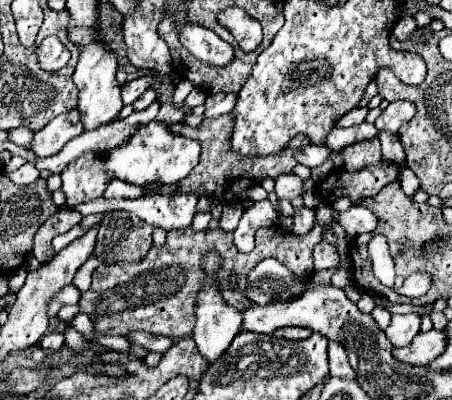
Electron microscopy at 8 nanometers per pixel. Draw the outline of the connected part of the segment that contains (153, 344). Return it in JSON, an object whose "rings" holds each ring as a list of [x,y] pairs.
{"rings":[[[132,332],[128,336],[128,340],[140,344],[144,348],[150,348],[152,352],[160,352],[160,354],[164,354],[168,348],[174,346],[172,338],[166,338],[166,336],[160,336],[160,334],[146,334],[146,332]]]}

